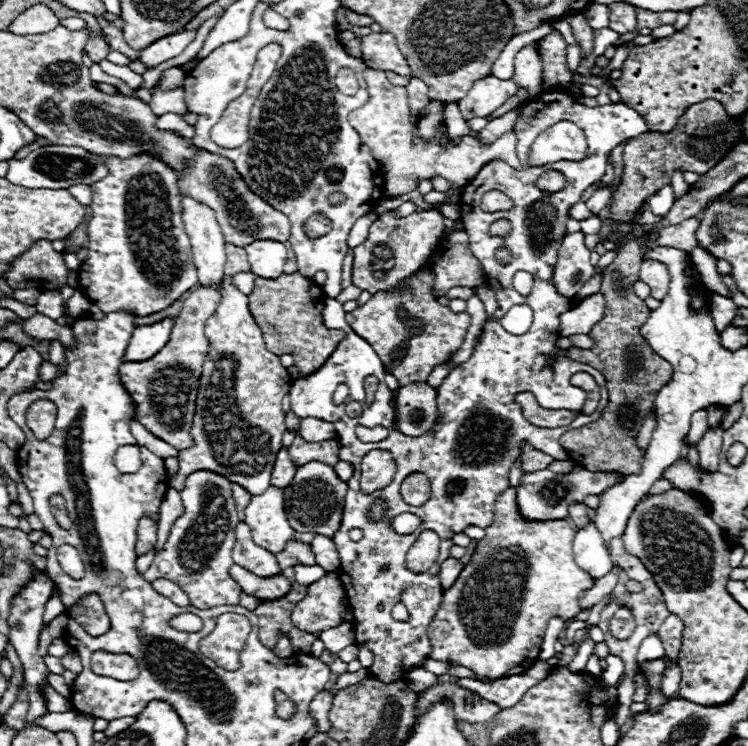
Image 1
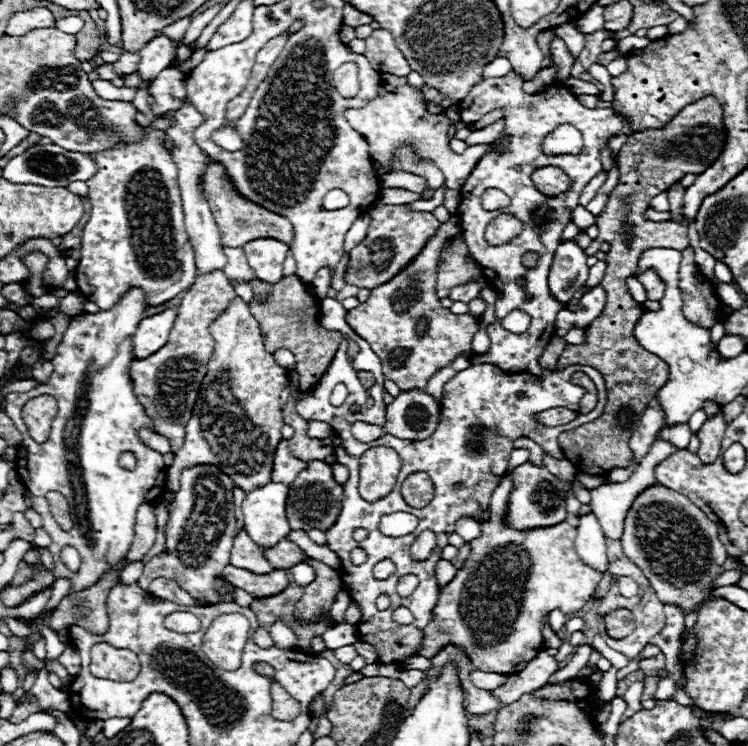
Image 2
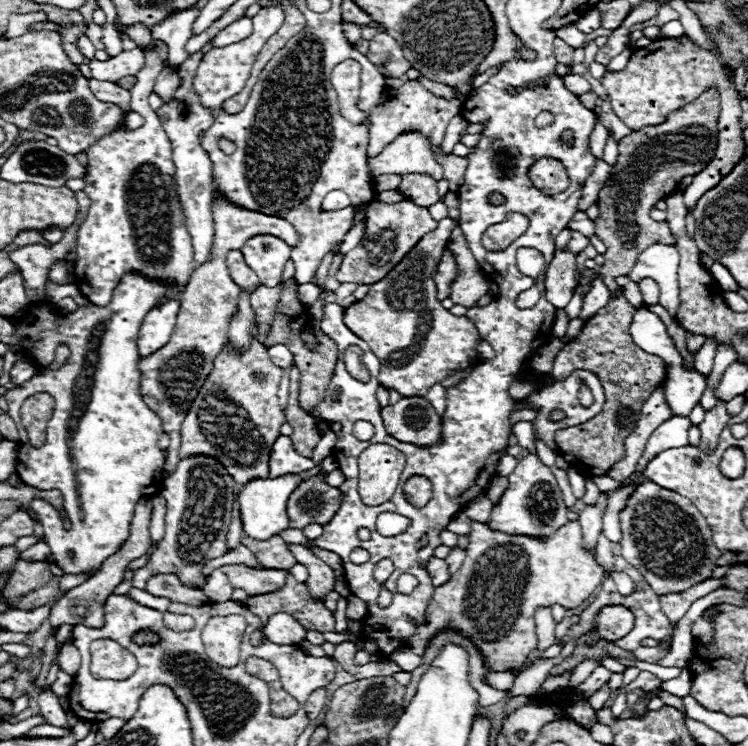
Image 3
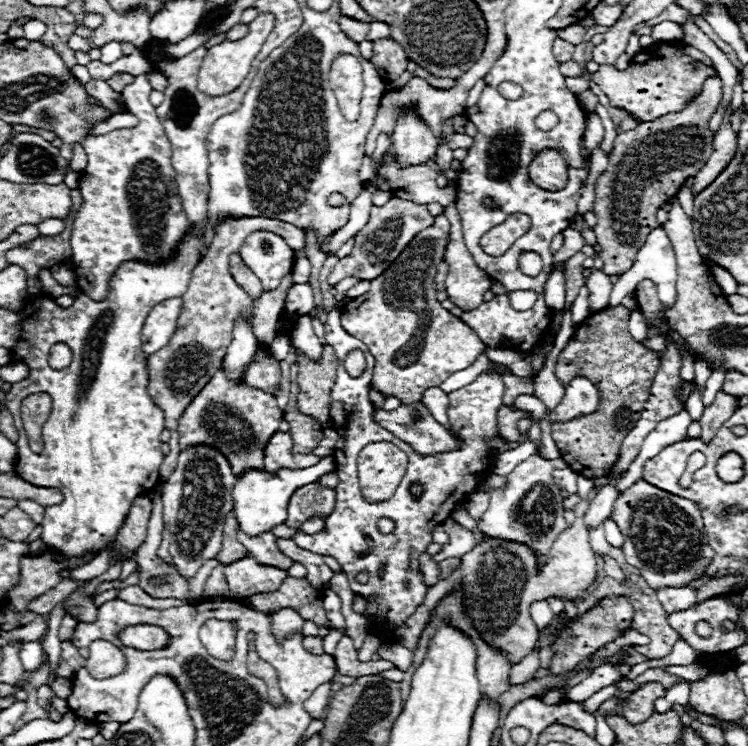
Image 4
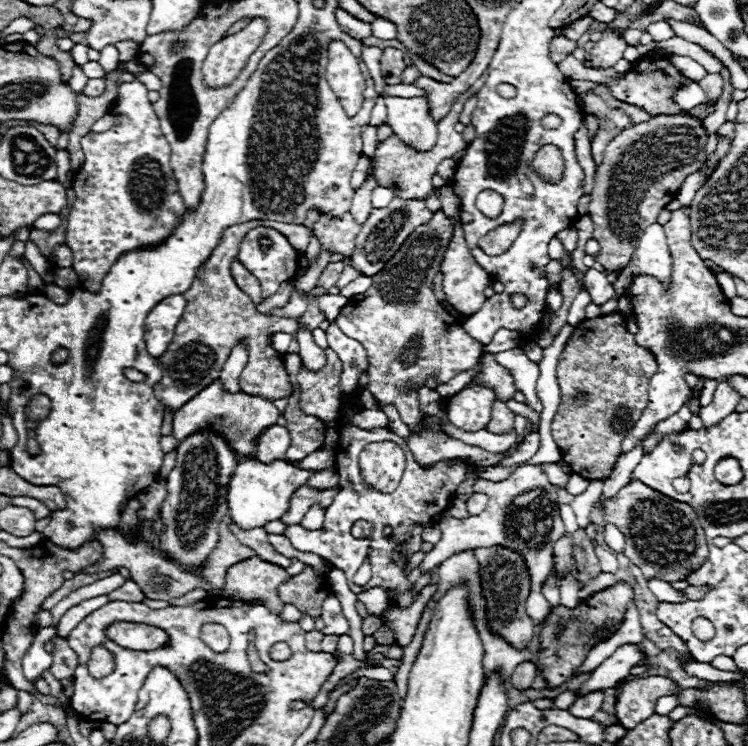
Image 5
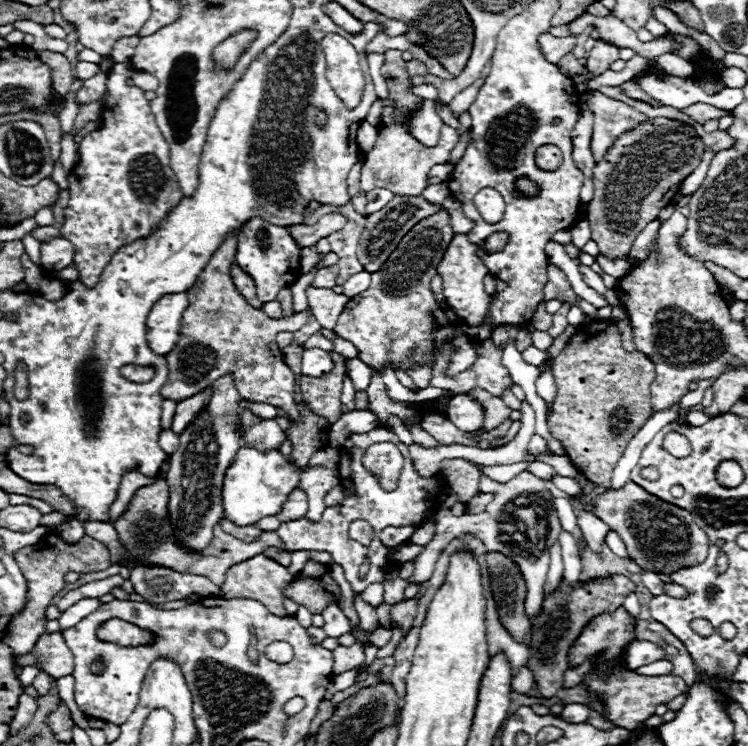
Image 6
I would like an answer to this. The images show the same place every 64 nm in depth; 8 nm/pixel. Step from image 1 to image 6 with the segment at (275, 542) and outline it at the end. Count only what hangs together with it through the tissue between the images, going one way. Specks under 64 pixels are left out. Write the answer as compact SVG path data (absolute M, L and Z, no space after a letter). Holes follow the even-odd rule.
M240 448L234 464L228 468L222 488L222 500L224 500L224 518L238 526L252 526L258 520L266 516L276 516L288 494L296 490L300 482L302 470L298 466L292 466L278 454L276 450L268 454L260 454L254 448Z

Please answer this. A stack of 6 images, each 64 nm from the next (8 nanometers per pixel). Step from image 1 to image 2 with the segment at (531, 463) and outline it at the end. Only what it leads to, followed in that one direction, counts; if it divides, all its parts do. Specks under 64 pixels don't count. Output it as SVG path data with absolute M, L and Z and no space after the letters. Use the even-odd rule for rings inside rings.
M515 440L515 448L525 448L530 452L530 458L528 462L532 462L534 466L544 466L544 452L542 448L536 444L536 442L528 442L528 440Z

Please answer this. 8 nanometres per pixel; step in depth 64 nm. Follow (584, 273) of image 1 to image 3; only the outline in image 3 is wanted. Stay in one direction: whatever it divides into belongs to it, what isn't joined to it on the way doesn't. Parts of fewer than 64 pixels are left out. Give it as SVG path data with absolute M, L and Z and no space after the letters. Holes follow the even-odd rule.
M556 250L550 266L546 268L546 298L556 304L556 308L566 308L578 284L576 256L578 254L568 250Z

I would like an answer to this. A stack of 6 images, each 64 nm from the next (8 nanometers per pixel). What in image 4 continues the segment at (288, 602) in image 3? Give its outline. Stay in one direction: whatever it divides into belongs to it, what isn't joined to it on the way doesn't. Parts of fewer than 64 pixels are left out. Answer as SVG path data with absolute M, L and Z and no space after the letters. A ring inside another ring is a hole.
M288 576L276 592L250 596L246 600L258 612L278 612L282 608L296 610L304 620L312 620L316 626L328 628L328 618L322 604L322 594L316 592L306 578Z

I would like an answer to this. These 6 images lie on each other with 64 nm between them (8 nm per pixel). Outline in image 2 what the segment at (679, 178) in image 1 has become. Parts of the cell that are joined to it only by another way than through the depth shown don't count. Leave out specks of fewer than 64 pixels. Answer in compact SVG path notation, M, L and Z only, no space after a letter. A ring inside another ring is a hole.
M674 182L670 188L668 188L668 198L670 198L670 214L672 216L680 216L680 204L682 204L682 196L684 196L686 188L678 182Z

